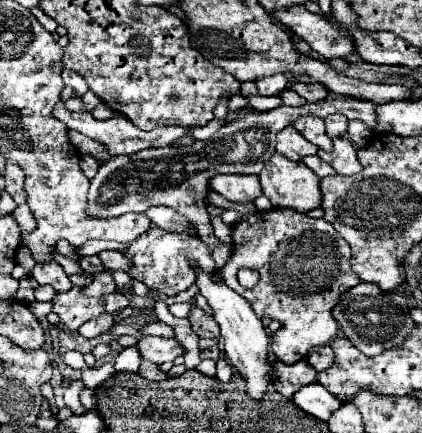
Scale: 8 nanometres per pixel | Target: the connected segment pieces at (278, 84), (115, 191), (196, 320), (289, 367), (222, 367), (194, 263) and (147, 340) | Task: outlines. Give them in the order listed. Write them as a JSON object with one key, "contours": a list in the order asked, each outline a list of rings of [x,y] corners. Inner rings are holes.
{"contours":[[[[273,74],[269,78],[259,78],[257,82],[257,90],[261,96],[273,96],[283,92],[283,88],[287,86],[287,76],[285,74]]],[[[327,98],[319,104],[305,104],[301,108],[279,106],[269,112],[253,112],[245,118],[227,122],[217,134],[203,142],[195,140],[191,146],[163,146],[145,148],[129,156],[111,156],[109,162],[99,166],[97,176],[91,180],[87,192],[87,214],[89,218],[117,218],[127,212],[145,212],[151,206],[171,206],[179,214],[187,216],[195,226],[199,238],[209,246],[219,246],[213,234],[211,218],[205,210],[203,196],[209,192],[207,182],[215,174],[259,174],[265,162],[275,154],[275,136],[285,126],[293,124],[301,116],[321,116],[331,112],[341,112],[349,120],[361,120],[371,132],[377,128],[377,112],[373,102],[349,100],[349,98]]],[[[193,304],[193,310],[191,310],[191,316],[189,316],[189,322],[193,326],[193,332],[199,336],[199,338],[213,338],[213,340],[219,340],[221,334],[217,330],[217,322],[213,316],[205,314],[201,308],[197,308]]],[[[299,360],[295,364],[283,364],[283,362],[273,362],[275,368],[275,390],[285,396],[291,398],[301,386],[305,384],[313,384],[317,372],[313,370],[313,366],[307,364],[307,360]]],[[[225,358],[217,360],[217,378],[221,382],[231,382],[231,378],[233,378],[233,368]]],[[[151,226],[145,234],[141,234],[141,238],[137,238],[137,242],[127,244],[127,248],[123,250],[123,256],[127,256],[131,260],[131,268],[129,268],[129,276],[133,280],[141,280],[145,286],[155,288],[167,296],[177,296],[179,292],[187,290],[191,286],[191,282],[197,280],[195,268],[199,270],[217,270],[215,260],[209,252],[209,248],[197,238],[191,236],[187,232],[181,234],[169,234],[169,236],[161,236],[161,230],[153,230],[155,226]]],[[[143,336],[137,340],[135,348],[139,350],[143,360],[163,364],[173,362],[177,356],[183,356],[183,348],[175,338],[157,338],[157,336]]]]}

